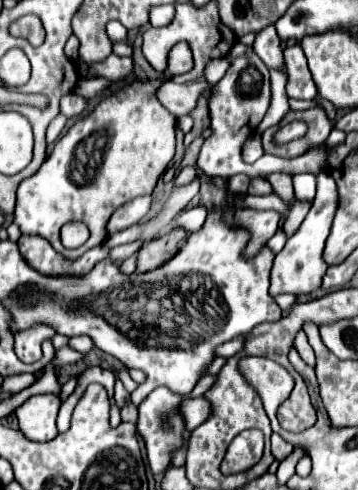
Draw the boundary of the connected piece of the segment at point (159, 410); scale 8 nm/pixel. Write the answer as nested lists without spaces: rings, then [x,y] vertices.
[[[203,376],[201,382],[197,382],[197,386],[193,388],[193,392],[189,396],[179,396],[175,392],[171,392],[167,386],[159,386],[155,388],[141,404],[139,404],[139,420],[137,420],[137,430],[139,434],[145,438],[145,444],[147,444],[147,456],[149,456],[149,464],[151,464],[151,470],[153,474],[165,474],[169,468],[171,468],[171,458],[177,450],[185,448],[187,442],[183,438],[183,432],[185,432],[185,420],[183,420],[183,414],[181,414],[181,402],[185,398],[199,398],[199,396],[205,396],[213,384],[215,384],[217,376]]]

